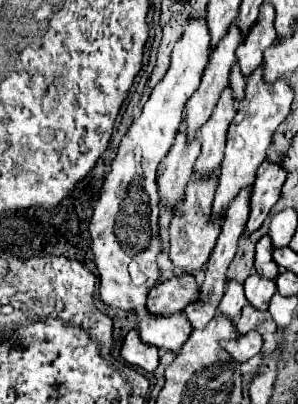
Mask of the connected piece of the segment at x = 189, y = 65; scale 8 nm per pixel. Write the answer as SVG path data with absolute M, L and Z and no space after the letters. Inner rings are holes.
M204 19L190 21L184 27L182 39L174 45L168 73L152 89L150 99L142 109L142 115L134 119L132 127L124 135L118 155L112 161L112 169L104 179L104 189L94 205L94 215L90 221L92 251L100 271L98 297L112 307L120 307L126 311L134 309L138 313L140 339L148 345L172 353L178 353L182 349L182 343L186 343L186 339L190 337L192 325L182 313L156 317L146 311L146 303L144 303L148 289L158 281L156 255L160 253L160 239L158 239L160 193L156 185L156 169L160 161L166 157L166 153L170 151L170 147L174 145L174 139L182 123L182 111L190 95L198 89L208 57L210 57L210 35L208 35L206 21Z

